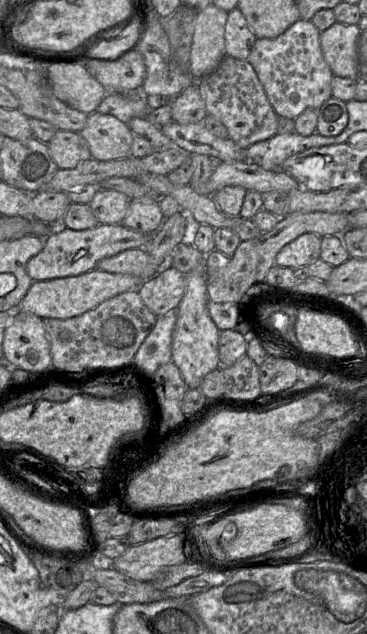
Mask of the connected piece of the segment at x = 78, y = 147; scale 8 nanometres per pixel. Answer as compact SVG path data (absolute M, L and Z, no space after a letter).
M58 129L47 146L59 169L74 168L92 158L87 142L79 132Z

